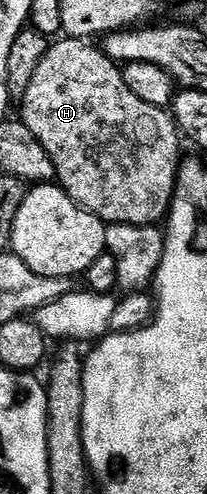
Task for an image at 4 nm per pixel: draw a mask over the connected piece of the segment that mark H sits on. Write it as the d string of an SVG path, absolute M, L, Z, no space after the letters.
M67 36L61 37L49 45L46 56L34 72L34 80L30 80L30 88L24 93L22 121L26 124L26 128L30 128L30 132L34 132L34 136L42 144L42 148L46 148L46 152L56 169L55 181L60 189L67 192L78 206L88 210L94 216L98 216L106 224L154 226L163 223L171 211L172 199L176 197L176 175L180 172L182 161L182 153L180 154L181 131L178 129L173 115L167 109L154 104L146 104L146 100L138 100L138 96L134 96L134 92L130 92L130 88L126 88L126 80L121 67L111 58L108 58L99 45L92 45L96 44L83 38L69 38Z

